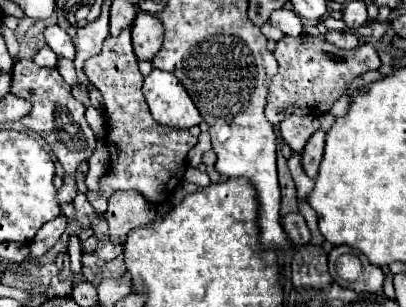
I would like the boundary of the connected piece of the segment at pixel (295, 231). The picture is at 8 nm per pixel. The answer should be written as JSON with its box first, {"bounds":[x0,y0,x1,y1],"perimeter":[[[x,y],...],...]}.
{"bounds":[282,212,310,246],"perimeter":[[[294,212],[294,214],[288,214],[282,218],[282,224],[284,224],[284,230],[288,232],[292,244],[296,246],[304,246],[310,242],[310,230],[302,218],[302,214]]]}

